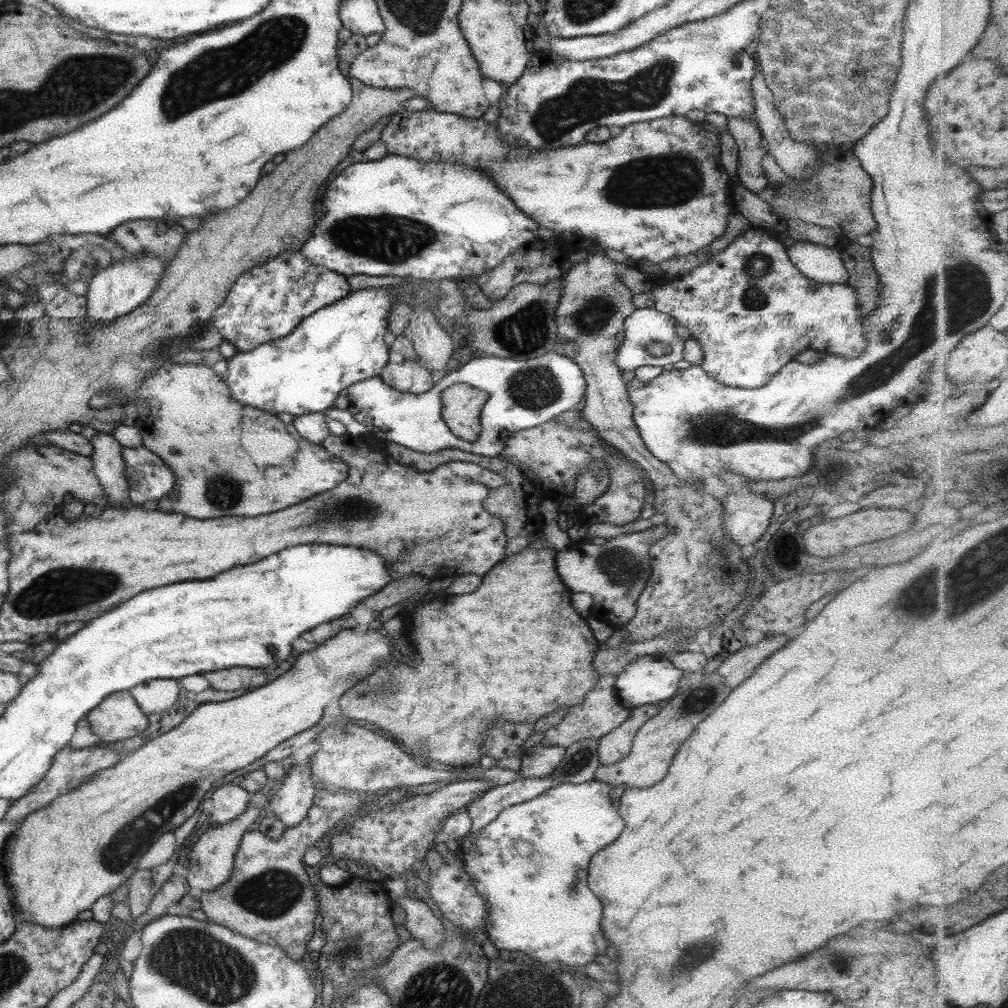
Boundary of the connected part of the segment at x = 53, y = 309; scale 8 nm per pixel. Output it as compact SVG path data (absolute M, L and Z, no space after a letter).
M63 277L55 283L58 285L58 291L51 301L45 303L44 315L51 319L80 319L85 317L85 295L67 292Z

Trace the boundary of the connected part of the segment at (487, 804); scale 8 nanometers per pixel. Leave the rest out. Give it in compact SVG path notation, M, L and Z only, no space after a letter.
M543 776L543 778L522 778L487 789L483 796L473 799L465 806L464 810L470 819L470 830L465 838L482 830L483 826L495 820L507 806L531 800L553 785L555 784L551 776Z

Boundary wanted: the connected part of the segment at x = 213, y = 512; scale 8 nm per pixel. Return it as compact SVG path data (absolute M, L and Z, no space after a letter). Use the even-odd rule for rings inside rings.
M165 364L161 368L153 369L153 372L147 374L147 378L143 378L143 382L137 386L133 397L140 405L146 406L150 412L147 419L149 442L145 446L149 446L149 451L157 455L175 477L175 484L171 486L173 490L167 492L163 498L157 499L157 510L159 512L177 512L177 514L185 514L185 516L197 518L197 520L221 518L221 516L259 516L259 514L269 514L269 512L275 512L275 510L283 510L283 508L287 508L291 504L297 504L297 502L301 502L301 500L305 500L313 494L331 490L333 486L347 477L347 464L343 460L339 460L337 456L327 454L321 445L307 442L293 428L291 423L283 423L276 415L267 414L265 410L238 404L234 399L231 399L228 391L224 377L216 375L211 367L195 364Z

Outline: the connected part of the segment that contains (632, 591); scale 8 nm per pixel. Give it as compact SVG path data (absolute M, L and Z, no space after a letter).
M664 523L632 533L619 534L603 544L578 540L570 548L555 555L555 570L572 593L585 592L591 596L590 619L602 624L626 624L635 615L635 602L641 588L651 575L649 547L665 537L671 528Z

